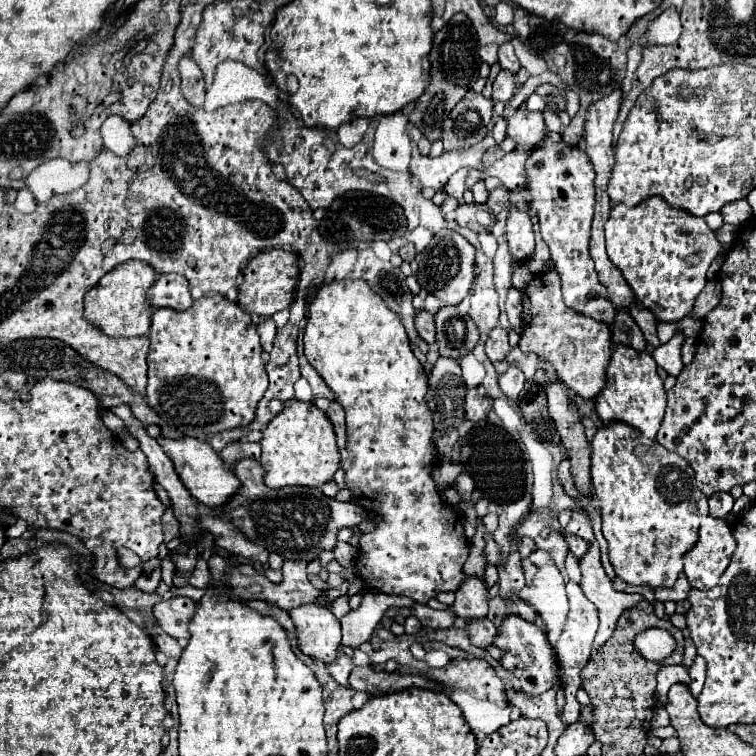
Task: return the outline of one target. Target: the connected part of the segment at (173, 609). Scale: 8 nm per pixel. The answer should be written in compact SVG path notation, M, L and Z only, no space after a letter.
M189 597L161 599L153 607L153 615L167 635L183 641L189 639L189 621L195 615L195 601Z

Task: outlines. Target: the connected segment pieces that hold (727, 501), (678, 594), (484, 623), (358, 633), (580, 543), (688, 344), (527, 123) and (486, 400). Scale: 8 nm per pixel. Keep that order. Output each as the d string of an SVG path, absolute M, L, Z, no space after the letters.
M717 493L713 497L709 497L709 513L711 517L723 519L731 513L733 509L733 497L729 493Z
M681 573L681 577L677 579L677 583L673 585L673 589L657 589L657 591L655 591L655 599L661 601L661 603L665 603L665 601L675 601L675 603L679 603L679 601L685 601L685 599L687 599L689 591L691 591L689 581L687 581L687 577Z
M481 619L481 621L471 621L465 631L469 633L469 639L473 641L475 647L487 649L493 645L493 639L497 635L497 627L489 621L489 619Z
M365 591L361 605L353 611L349 611L341 619L343 627L343 645L349 647L359 647L363 641L367 641L377 627L379 619L387 611L387 607L408 607L416 605L413 599L408 597L395 597L395 595L385 595L379 591Z
M565 533L565 541L567 541L567 545L569 545L569 551L575 555L575 557L583 557L585 553L587 553L587 543L581 539L581 537L577 537L577 535L569 535L569 533Z
M690 337L683 341L683 345L681 349L681 357L685 365L691 363L695 354L695 350L696 350L695 338Z
M517 109L517 113L509 117L507 137L511 137L515 143L537 145L545 139L545 135L547 135L547 129L545 129L543 113Z
M471 389L465 397L465 419L469 421L481 421L487 417L487 413L491 411L493 407L493 399L483 395L479 397L477 395L477 389Z

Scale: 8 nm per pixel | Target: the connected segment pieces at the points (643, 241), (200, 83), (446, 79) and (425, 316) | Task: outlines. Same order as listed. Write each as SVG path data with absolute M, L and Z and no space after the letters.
M661 197L643 205L615 205L605 223L607 255L623 273L635 299L655 315L657 323L675 323L693 311L695 299L707 283L707 269L723 253L723 245L703 217L675 209Z
M183 57L179 63L179 71L181 71L181 91L183 97L193 105L193 107L203 107L205 101L205 81L203 81L203 73L199 69L199 65L191 59L191 57Z
M455 15L447 27L443 27L441 31L435 33L435 47L431 53L431 83L425 89L425 93L419 97L419 101L409 103L403 113L409 117L409 121L429 139L429 141L437 141L441 135L441 127L443 121L449 117L449 113L453 111L453 107L461 101L461 97L473 87L473 83L479 77L479 41L477 41L477 33L473 29L473 23L463 15Z
M419 311L417 313L417 319L415 319L415 327L419 331L419 337L427 343L427 345L433 345L437 341L435 337L435 319L429 311Z

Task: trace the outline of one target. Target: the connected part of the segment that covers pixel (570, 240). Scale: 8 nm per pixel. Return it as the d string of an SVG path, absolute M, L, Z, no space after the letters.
M547 135L541 147L531 153L525 173L529 207L539 215L543 241L549 245L555 271L561 277L563 301L577 313L611 325L619 309L609 301L609 293L599 281L593 259L589 255L591 221L595 207L595 171L587 159L587 153L581 147L567 147L561 139L553 141Z

